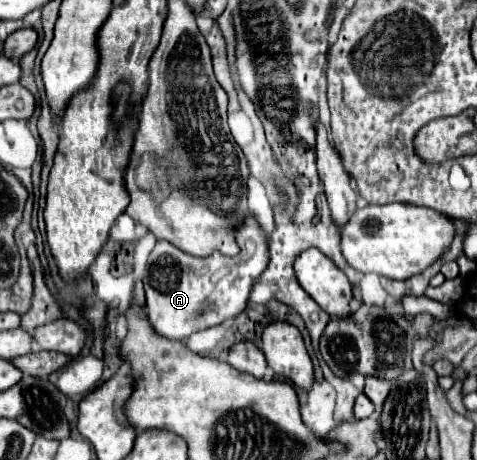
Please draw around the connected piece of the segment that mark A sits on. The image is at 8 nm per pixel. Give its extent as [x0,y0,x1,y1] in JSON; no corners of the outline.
[144,215,266,339]

